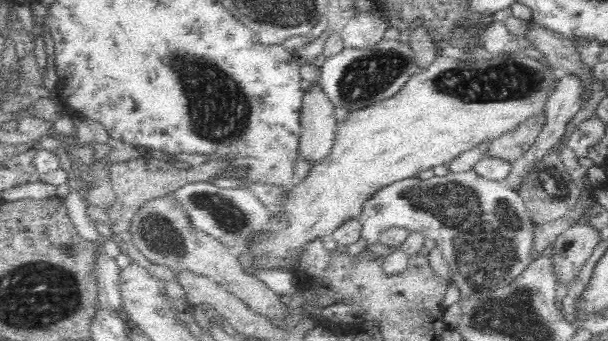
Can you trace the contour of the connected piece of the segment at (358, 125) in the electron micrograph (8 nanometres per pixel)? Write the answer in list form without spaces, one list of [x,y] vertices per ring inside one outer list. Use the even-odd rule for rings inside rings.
[[[525,51],[507,54],[495,54],[489,61],[461,61],[457,58],[450,58],[445,56],[437,56],[436,59],[422,71],[418,71],[411,76],[405,85],[390,99],[378,103],[371,103],[369,107],[359,109],[357,111],[349,112],[345,121],[337,123],[337,131],[335,133],[335,143],[331,147],[331,151],[323,159],[320,159],[312,165],[311,171],[307,173],[307,177],[303,181],[296,181],[294,186],[291,186],[284,195],[283,203],[276,204],[272,207],[275,212],[276,221],[283,221],[283,227],[279,227],[279,231],[261,230],[251,234],[248,240],[248,246],[245,248],[249,253],[250,263],[243,265],[244,268],[250,268],[249,275],[257,275],[257,271],[265,271],[265,269],[281,269],[281,271],[295,271],[298,267],[295,265],[299,259],[304,255],[305,247],[316,240],[326,241],[331,239],[334,231],[337,231],[345,221],[349,219],[358,219],[363,211],[363,203],[367,203],[377,191],[381,191],[383,187],[388,187],[393,183],[402,181],[403,179],[418,178],[419,174],[426,170],[431,170],[434,167],[448,164],[452,159],[458,155],[463,155],[465,151],[479,145],[483,141],[493,141],[495,138],[513,131],[515,127],[519,127],[523,121],[527,121],[527,117],[533,115],[541,115],[546,111],[545,104],[548,100],[548,95],[553,91],[560,75],[553,66],[547,66],[537,59],[529,57]]]

